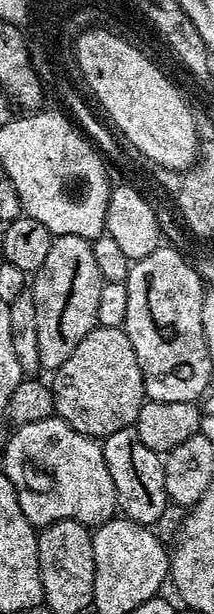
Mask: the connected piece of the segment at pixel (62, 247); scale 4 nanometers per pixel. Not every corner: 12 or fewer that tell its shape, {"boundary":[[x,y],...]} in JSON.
{"boundary":[[84,236],[33,276],[37,346],[60,368],[96,327],[105,281]]}

